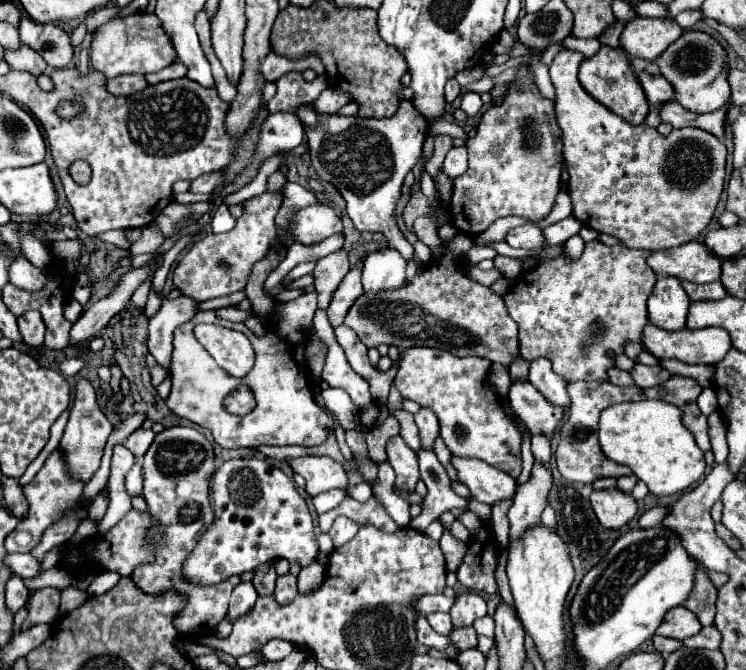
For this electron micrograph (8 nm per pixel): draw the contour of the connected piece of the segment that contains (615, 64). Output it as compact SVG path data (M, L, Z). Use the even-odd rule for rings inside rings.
M602 45L602 49L596 55L582 61L578 79L588 95L592 95L598 103L608 107L618 117L622 117L634 125L644 121L650 105L646 101L646 93L644 93L638 77L636 77L636 71L630 65L630 55L622 47L614 49L614 47Z

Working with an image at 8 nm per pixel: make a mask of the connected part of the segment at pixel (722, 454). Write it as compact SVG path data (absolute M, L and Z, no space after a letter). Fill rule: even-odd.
M720 411L708 417L708 433L710 433L712 451L716 455L716 463L724 463L728 457L728 443L726 443L726 423Z

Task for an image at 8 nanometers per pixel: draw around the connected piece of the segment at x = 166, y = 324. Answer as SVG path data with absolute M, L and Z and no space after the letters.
M188 297L164 299L160 311L150 319L148 331L148 353L154 355L160 367L166 369L166 379L156 387L160 397L166 399L172 385L170 375L170 355L172 355L172 333L178 325L182 325L188 317L196 315L196 301Z

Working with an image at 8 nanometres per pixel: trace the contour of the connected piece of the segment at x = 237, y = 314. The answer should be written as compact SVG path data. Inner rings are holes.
M224 307L217 309L215 312L218 317L235 323L244 323L250 317L256 317L256 311L254 309L242 311L234 307Z

